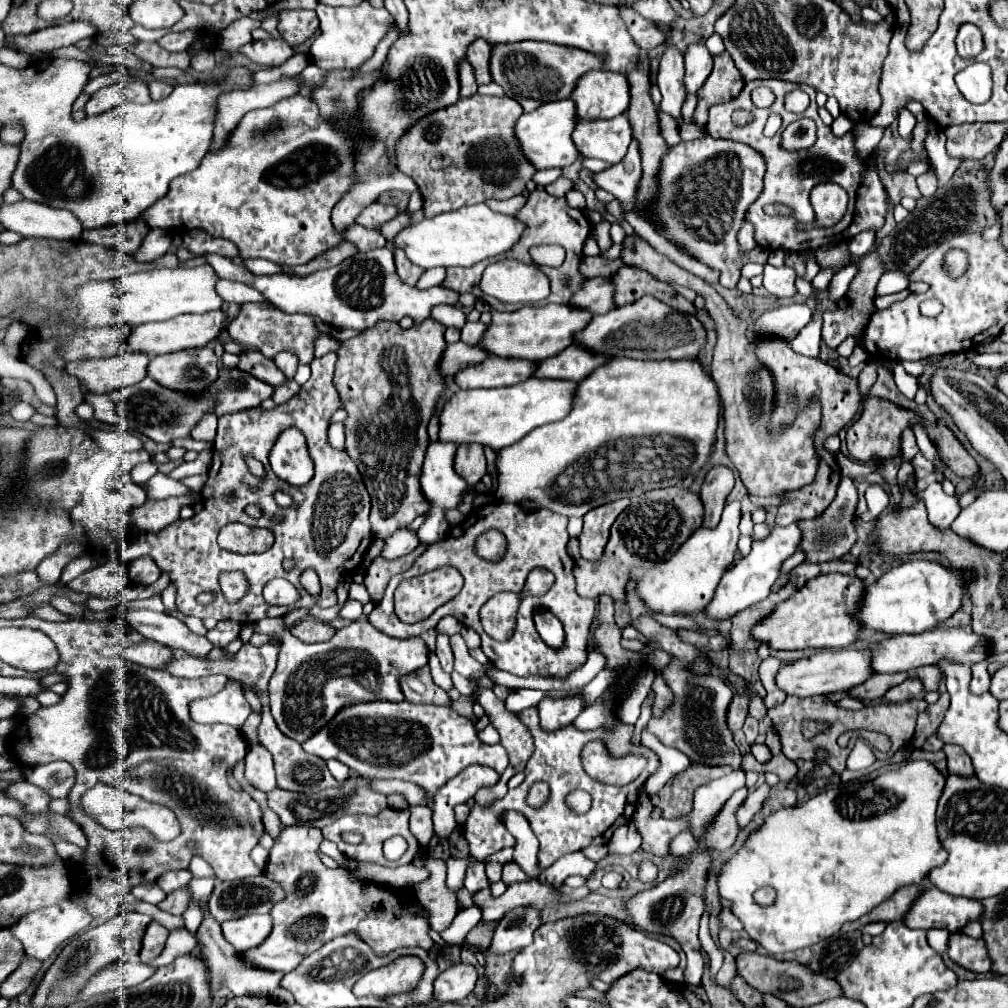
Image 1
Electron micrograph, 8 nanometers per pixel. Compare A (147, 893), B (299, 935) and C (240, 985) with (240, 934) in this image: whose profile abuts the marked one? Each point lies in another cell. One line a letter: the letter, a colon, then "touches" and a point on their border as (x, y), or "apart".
A: apart
B: touches (265, 938)
C: touches (229, 941)

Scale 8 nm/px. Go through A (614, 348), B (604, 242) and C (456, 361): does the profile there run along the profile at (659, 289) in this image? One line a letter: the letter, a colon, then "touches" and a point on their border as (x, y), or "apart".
A: touches (659, 299)
B: apart
C: apart

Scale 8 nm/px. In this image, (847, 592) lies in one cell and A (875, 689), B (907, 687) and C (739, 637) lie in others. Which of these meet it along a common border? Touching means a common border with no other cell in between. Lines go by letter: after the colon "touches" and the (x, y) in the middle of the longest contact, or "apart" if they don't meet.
A: apart
B: apart
C: touches (766, 617)

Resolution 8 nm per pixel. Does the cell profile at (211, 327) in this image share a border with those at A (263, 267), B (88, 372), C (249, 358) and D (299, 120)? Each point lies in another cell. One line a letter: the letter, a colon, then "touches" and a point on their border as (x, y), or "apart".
A: apart
B: touches (139, 351)
C: apart
D: apart

